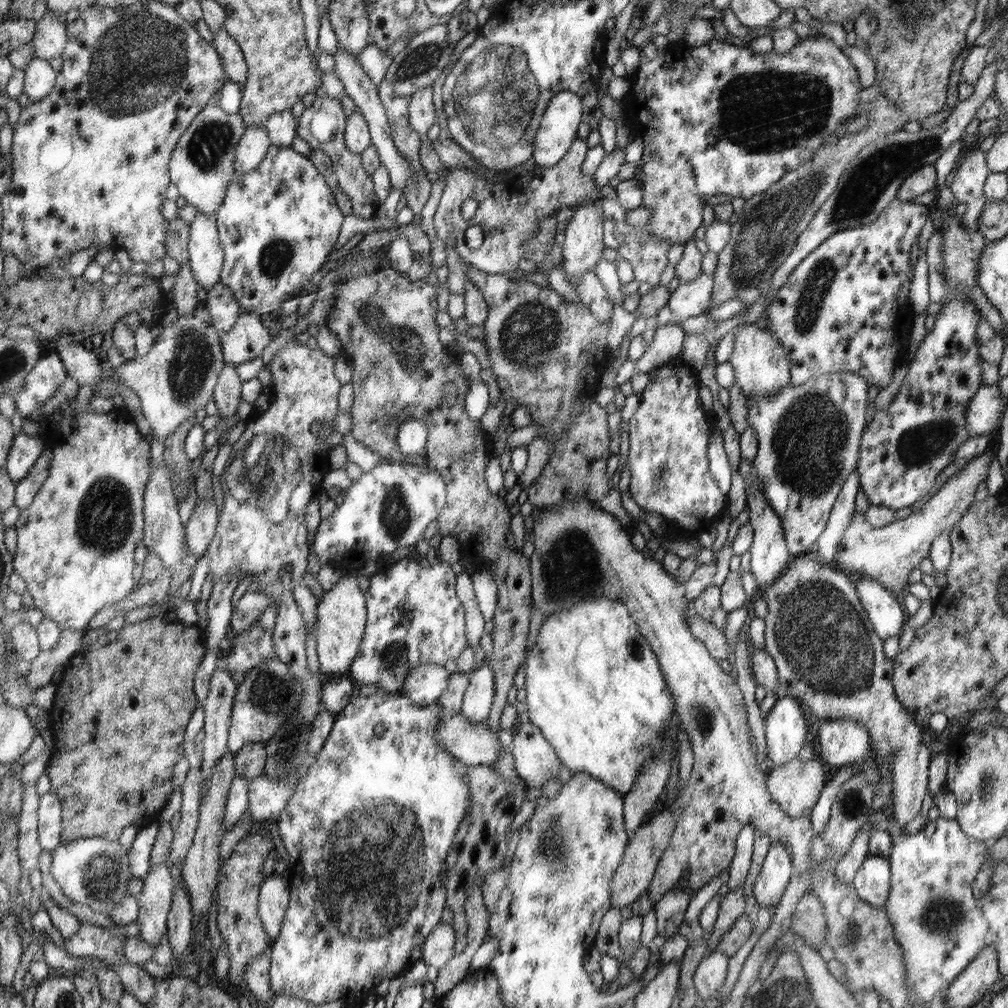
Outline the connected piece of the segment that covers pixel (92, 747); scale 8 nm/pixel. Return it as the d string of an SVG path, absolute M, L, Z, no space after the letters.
M161 615L146 618L136 623L125 622L124 625L116 630L110 631L108 634L100 638L93 644L88 644L76 651L70 661L64 664L64 675L57 684L57 693L54 706L49 711L48 727L56 740L57 752L52 753L52 759L46 767L51 787L50 793L56 794L60 799L62 806L62 841L75 841L85 838L104 838L108 841L117 840L123 828L126 826L150 824L154 820L148 820L152 816L156 816L164 804L168 802L170 794L172 794L172 773L174 773L174 765L182 758L182 742L184 742L184 730L186 724L190 721L190 714L194 710L194 702L196 696L192 692L194 688L194 676L196 669L200 665L200 660L204 657L204 644L207 644L207 638L198 630L198 626L184 626L184 624L162 622Z

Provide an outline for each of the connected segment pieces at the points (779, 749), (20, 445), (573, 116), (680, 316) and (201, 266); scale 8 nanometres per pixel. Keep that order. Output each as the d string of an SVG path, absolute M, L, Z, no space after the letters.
M791 696L778 697L774 707L765 717L765 737L768 758L774 765L796 759L806 741L808 724L802 708Z
M16 433L8 452L7 472L15 483L23 480L31 473L35 463L43 454L46 440L42 436L32 437L28 434Z
M570 91L558 92L551 98L536 134L531 164L544 168L560 162L576 139L582 104L582 97Z
M700 275L700 278L690 282L679 283L672 291L667 306L672 312L671 324L682 326L682 321L688 317L704 314L712 298L713 275Z
M198 210L190 223L190 238L187 250L189 265L194 279L205 290L221 282L226 250L219 239L218 221L215 215L204 215Z

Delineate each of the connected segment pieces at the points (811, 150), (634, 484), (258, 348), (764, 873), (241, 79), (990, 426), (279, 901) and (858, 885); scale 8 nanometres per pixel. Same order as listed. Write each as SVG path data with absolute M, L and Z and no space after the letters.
M812 32L808 37L800 39L796 46L787 54L756 54L749 44L744 48L738 48L726 41L710 39L700 47L682 48L682 52L676 52L669 45L662 54L657 54L654 42L646 42L640 48L640 65L634 74L634 78L628 80L629 91L625 95L625 103L620 104L619 109L626 124L637 124L633 132L639 132L643 139L643 159L637 164L636 177L642 184L643 202L641 207L650 208L652 215L646 224L639 226L641 230L646 230L650 236L656 236L658 240L670 240L674 244L686 244L688 239L694 238L694 234L700 224L702 224L702 211L707 204L702 197L728 195L730 198L742 198L748 201L755 195L766 193L768 188L778 183L784 175L790 171L799 170L800 166L814 158L818 146L822 146L824 136L833 136L842 132L846 127L838 120L848 118L856 106L858 106L858 92L862 90L858 82L856 68L852 65L850 58L844 54L841 48L820 33Z
M680 354L662 366L655 366L647 374L649 381L638 398L638 409L627 425L630 439L630 455L627 462L630 468L630 483L627 491L644 512L658 512L665 520L679 524L686 530L699 532L700 526L710 524L712 518L726 506L724 492L710 475L706 453L709 433L714 426L712 422L708 422L706 410L702 412L698 398L698 388L700 388L698 378L688 366L680 364Z
M242 312L229 331L222 332L222 350L226 363L244 364L261 356L270 342L268 328L254 314Z
M774 843L768 849L760 874L752 886L758 907L777 907L795 870L786 843Z
M224 27L220 28L220 31L214 32L213 36L214 49L218 50L219 56L223 60L227 81L236 82L244 88L248 73L240 45L226 32Z
M982 385L976 395L967 403L965 424L972 438L990 435L1000 418L1003 418L1004 404L999 385Z
M269 875L259 889L258 900L258 914L270 936L271 946L278 939L289 906L289 884L281 876Z
M868 854L851 884L864 901L884 910L891 893L890 882L891 863L888 857Z

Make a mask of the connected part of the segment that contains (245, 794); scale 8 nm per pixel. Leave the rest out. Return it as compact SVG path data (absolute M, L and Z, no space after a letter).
M236 774L236 778L232 780L231 787L228 793L228 798L226 799L226 818L224 818L224 833L222 833L222 837L226 832L231 830L233 826L238 824L238 820L240 821L240 816L244 816L244 812L247 812L248 806L250 806L250 784L247 777L240 776L240 774Z

